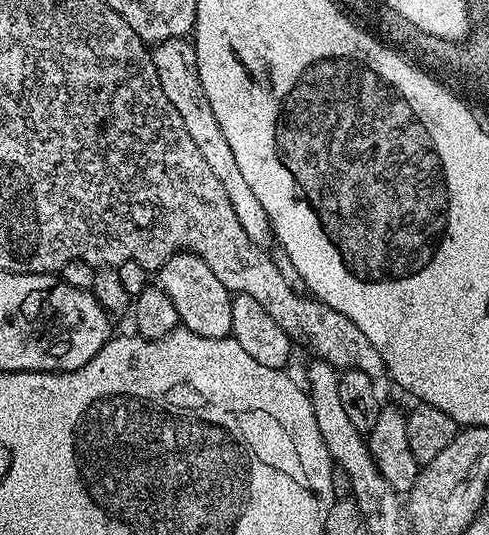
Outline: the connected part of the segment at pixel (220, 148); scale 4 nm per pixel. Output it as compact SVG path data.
M173 38L167 42L159 42L153 47L152 57L156 64L156 76L160 80L160 88L164 88L164 96L172 100L172 108L180 112L180 120L184 120L184 128L188 128L188 136L192 136L196 148L200 148L200 156L208 163L208 168L224 184L224 192L228 192L228 200L236 212L236 220L240 220L240 228L248 232L248 240L252 244L263 248L269 247L272 242L272 231L268 212L257 199L256 192L248 188L244 176L236 164L236 156L232 156L232 148L224 136L224 128L216 124L216 112L212 112L212 104L208 104L208 96L204 96L204 84L200 84L198 61L194 51L193 41L186 38Z

